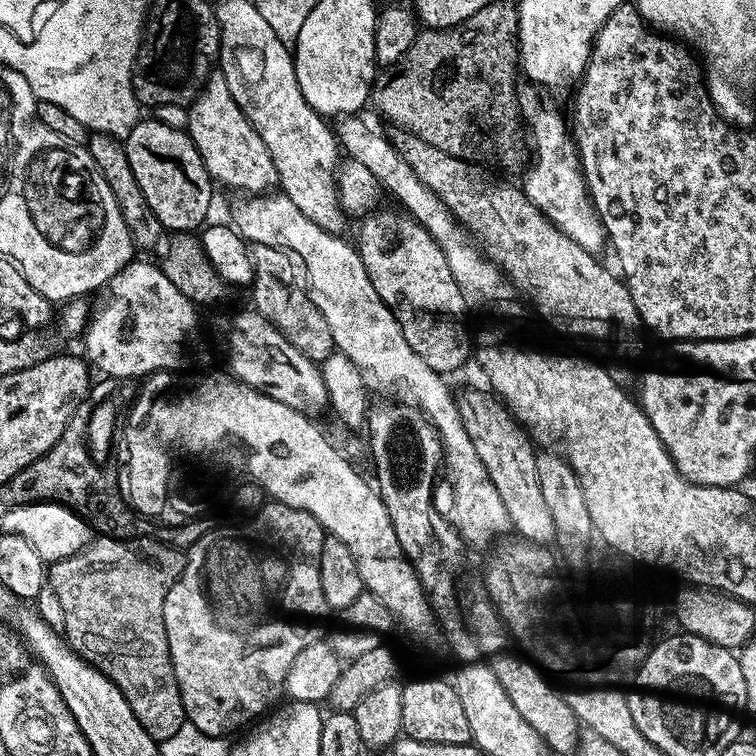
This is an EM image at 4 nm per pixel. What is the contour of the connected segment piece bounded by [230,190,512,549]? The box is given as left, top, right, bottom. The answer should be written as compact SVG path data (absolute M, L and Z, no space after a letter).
M279 190L252 194L241 200L244 200L241 204L233 206L230 217L236 231L252 244L274 246L274 250L282 250L290 258L310 302L322 310L322 318L330 325L335 351L348 356L360 368L363 387L382 398L418 409L436 427L444 448L443 471L448 471L450 483L460 484L460 493L452 500L450 520L469 549L491 545L497 539L496 532L512 528L506 505L497 498L494 482L490 482L490 474L486 474L486 466L482 466L482 458L478 458L478 450L474 450L474 442L470 442L470 434L462 426L460 409L445 382L447 379L411 349L398 320L370 282L357 245L347 244L343 235L327 232L310 222Z

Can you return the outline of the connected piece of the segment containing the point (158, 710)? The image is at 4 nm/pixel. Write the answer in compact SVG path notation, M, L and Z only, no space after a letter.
M96 538L78 554L55 561L46 572L47 587L58 594L58 603L66 613L66 626L62 632L68 645L86 663L93 664L99 672L106 674L106 678L110 678L118 690L122 690L122 698L130 702L134 718L138 718L146 734L158 742L178 734L186 722L164 625L166 594L170 594L170 586L174 586L182 574L184 562L181 549L161 544L155 538Z

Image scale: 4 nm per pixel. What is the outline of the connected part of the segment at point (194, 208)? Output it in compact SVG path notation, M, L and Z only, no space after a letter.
M141 118L134 130L130 130L123 146L142 194L146 194L150 210L154 210L165 230L172 234L191 233L209 219L208 207L212 204L214 181L185 129L166 126L166 122L155 118Z

